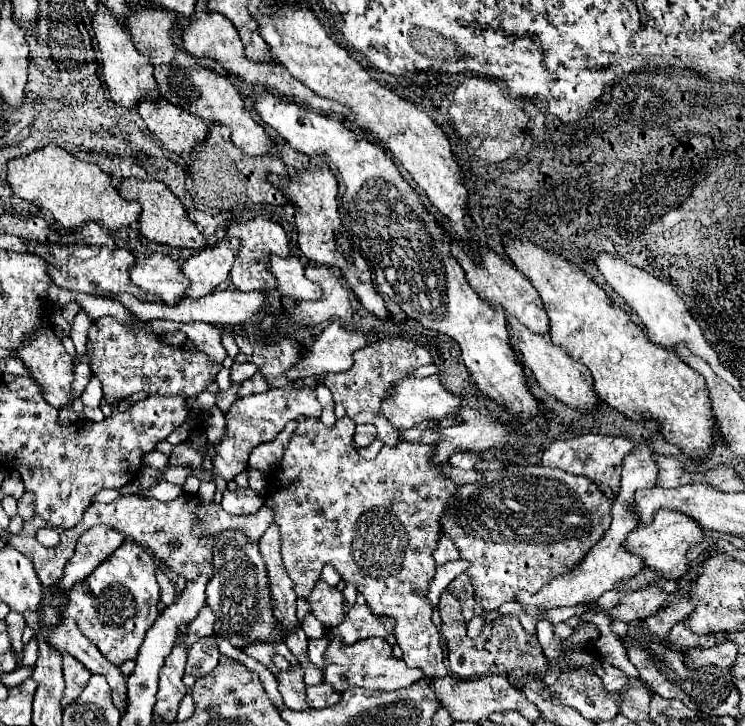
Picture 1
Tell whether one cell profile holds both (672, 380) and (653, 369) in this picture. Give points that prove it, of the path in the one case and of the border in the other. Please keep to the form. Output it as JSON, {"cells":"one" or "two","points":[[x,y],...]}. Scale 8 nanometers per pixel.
{"cells":"one","points":[[663,376]]}

